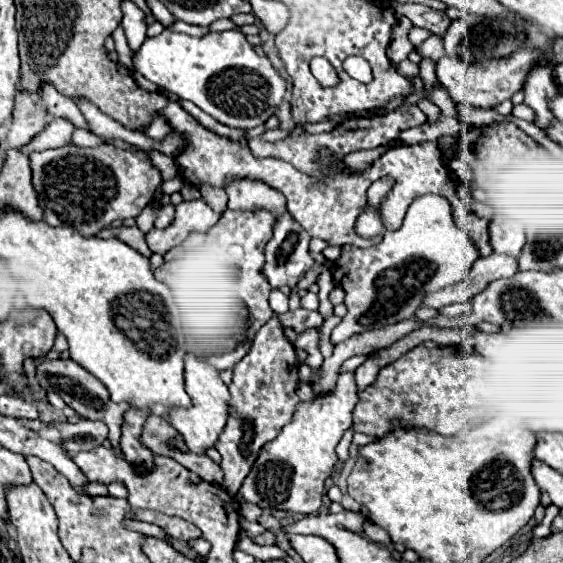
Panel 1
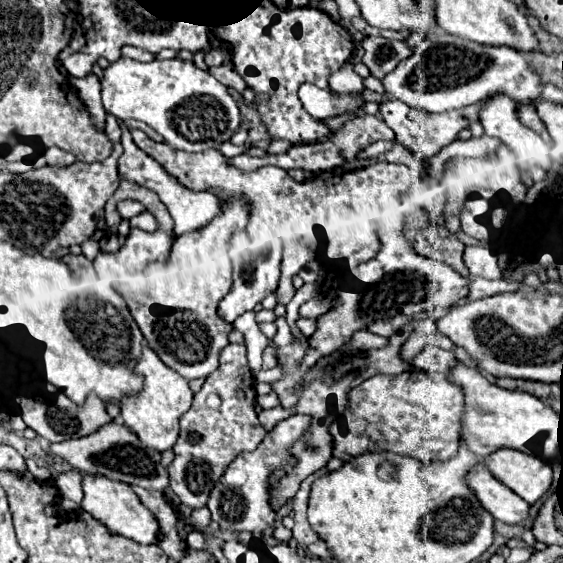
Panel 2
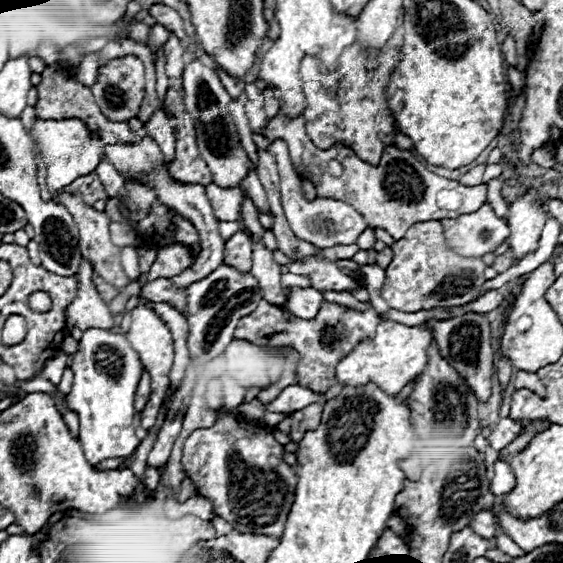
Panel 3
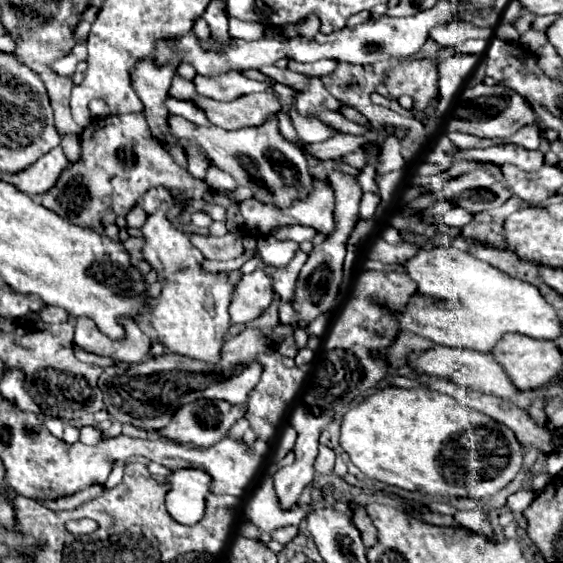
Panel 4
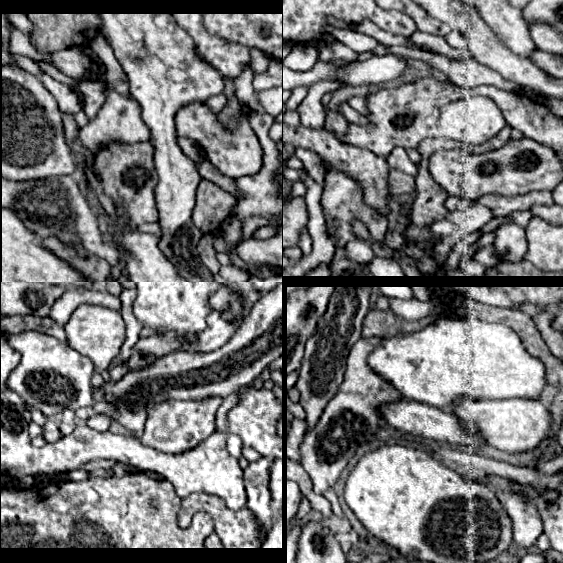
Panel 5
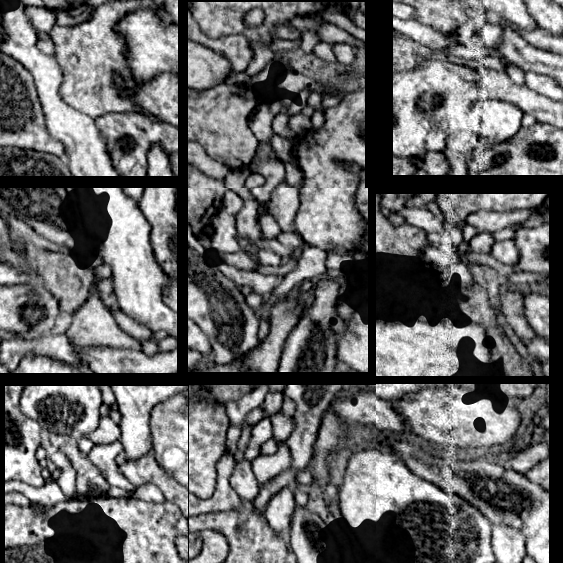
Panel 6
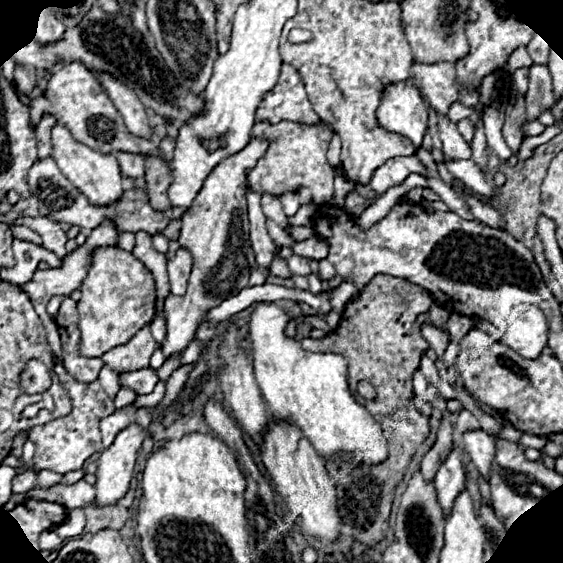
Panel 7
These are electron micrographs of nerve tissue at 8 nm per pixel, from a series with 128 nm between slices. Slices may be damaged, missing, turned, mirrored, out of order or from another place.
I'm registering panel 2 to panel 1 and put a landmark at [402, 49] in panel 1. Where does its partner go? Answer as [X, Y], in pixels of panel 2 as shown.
[356, 78]

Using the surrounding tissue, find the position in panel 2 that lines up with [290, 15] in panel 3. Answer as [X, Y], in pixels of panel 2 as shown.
[499, 392]

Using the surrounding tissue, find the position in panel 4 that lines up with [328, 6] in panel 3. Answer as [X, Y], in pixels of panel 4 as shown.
[527, 337]

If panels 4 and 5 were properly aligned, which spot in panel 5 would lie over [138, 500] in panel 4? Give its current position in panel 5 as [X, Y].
[104, 499]

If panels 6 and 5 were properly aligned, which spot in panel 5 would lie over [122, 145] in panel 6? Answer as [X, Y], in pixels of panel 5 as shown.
[134, 170]

